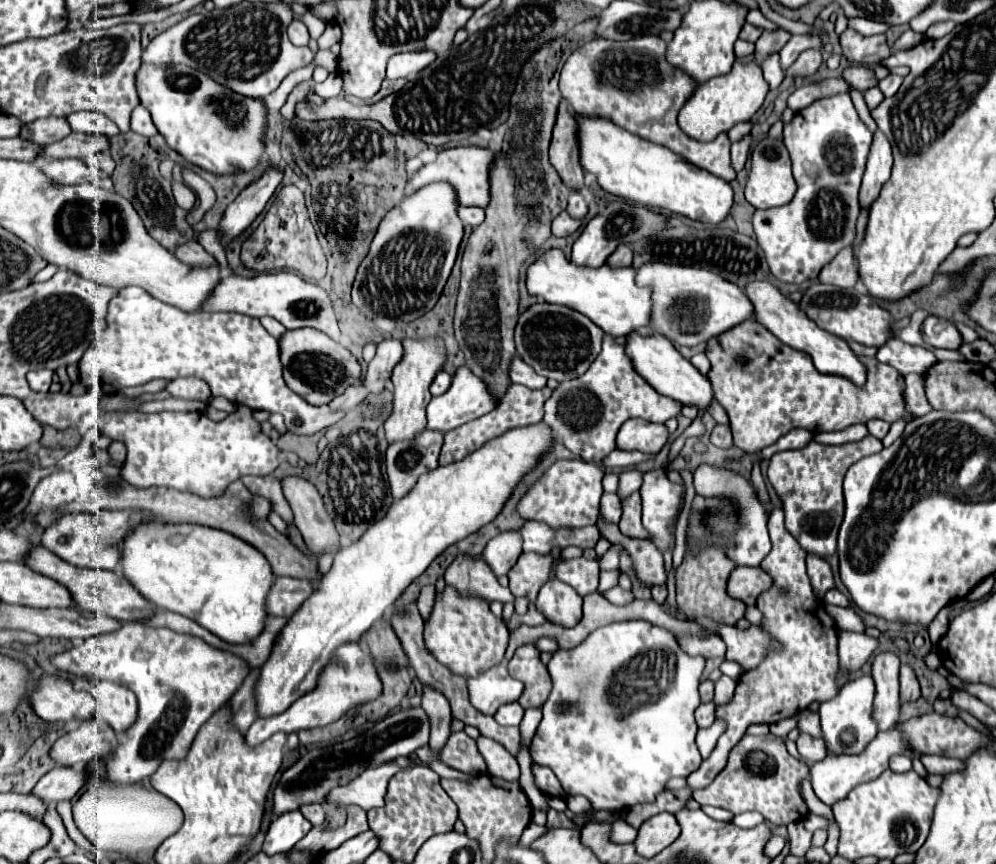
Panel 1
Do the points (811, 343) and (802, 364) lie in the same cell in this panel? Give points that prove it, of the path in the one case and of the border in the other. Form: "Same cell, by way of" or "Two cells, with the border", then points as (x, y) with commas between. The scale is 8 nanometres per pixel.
Two cells, with the border (782, 342), (785, 343), (787, 346), (793, 347), (795, 350), (805, 351), (812, 358), (812, 361), (814, 362), (816, 369), (820, 373), (828, 374)

